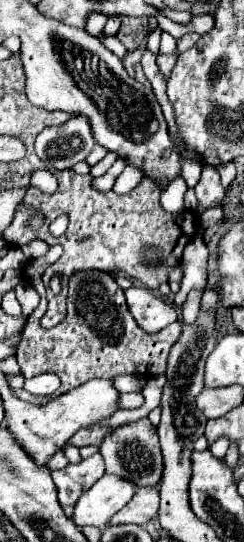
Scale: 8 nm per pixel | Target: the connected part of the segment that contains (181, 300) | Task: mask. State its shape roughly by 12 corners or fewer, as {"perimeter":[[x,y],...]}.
{"perimeter":[[191,238],[183,250],[181,290],[175,308],[187,292],[207,288],[207,246]]}

